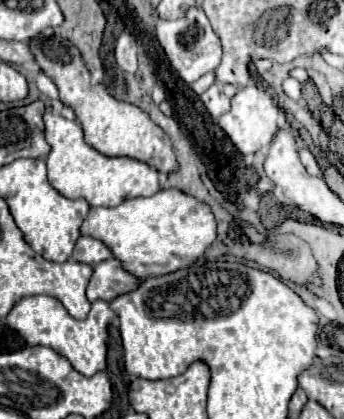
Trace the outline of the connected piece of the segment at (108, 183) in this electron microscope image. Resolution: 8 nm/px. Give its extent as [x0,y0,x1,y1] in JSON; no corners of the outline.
[44,114,160,206]

